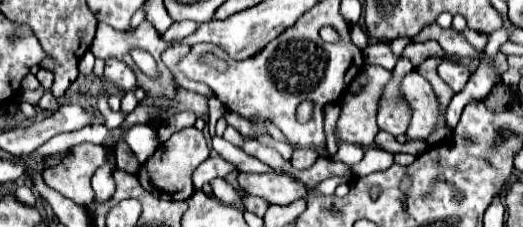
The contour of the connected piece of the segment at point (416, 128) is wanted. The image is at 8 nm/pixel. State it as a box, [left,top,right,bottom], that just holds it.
[402,70,440,140]

